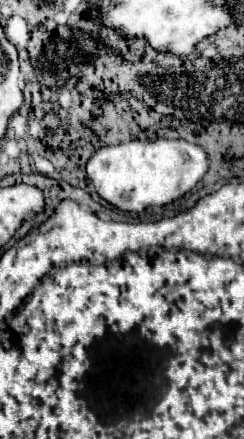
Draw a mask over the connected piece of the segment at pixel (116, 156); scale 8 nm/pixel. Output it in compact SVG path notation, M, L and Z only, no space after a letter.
M134 139L128 143L98 149L88 161L86 171L92 185L96 187L96 193L102 199L122 211L140 213L148 207L164 207L194 189L208 171L208 153L184 139Z

